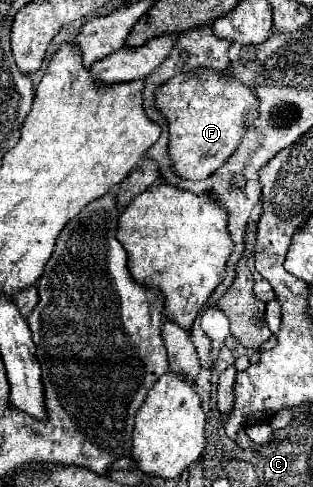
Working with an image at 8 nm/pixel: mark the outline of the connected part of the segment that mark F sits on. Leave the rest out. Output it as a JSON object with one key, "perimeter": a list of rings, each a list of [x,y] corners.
{"perimeter":[[[208,68],[180,72],[164,82],[156,90],[154,106],[168,120],[172,170],[186,180],[204,180],[214,174],[238,146],[250,122],[258,116],[258,100],[248,86],[232,82],[224,74],[216,74]]]}

